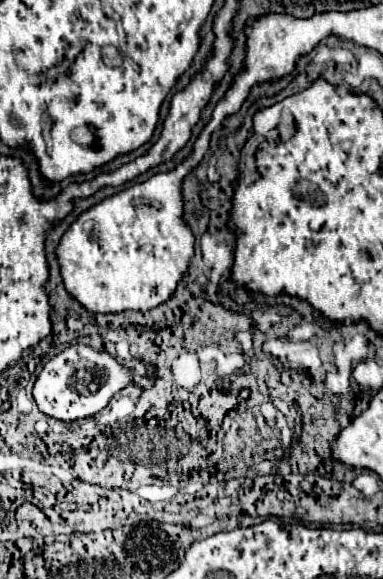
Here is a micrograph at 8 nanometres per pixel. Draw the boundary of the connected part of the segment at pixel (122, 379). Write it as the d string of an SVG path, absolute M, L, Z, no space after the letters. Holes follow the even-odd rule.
M69 345L59 355L51 357L41 373L37 375L37 381L33 385L33 399L47 417L61 419L61 421L75 421L85 419L101 411L111 397L127 387L131 383L131 375L125 367L121 367L109 353L95 351L95 349L77 349L77 357L71 365L71 347L85 347L85 345ZM87 353L87 355L85 355Z

